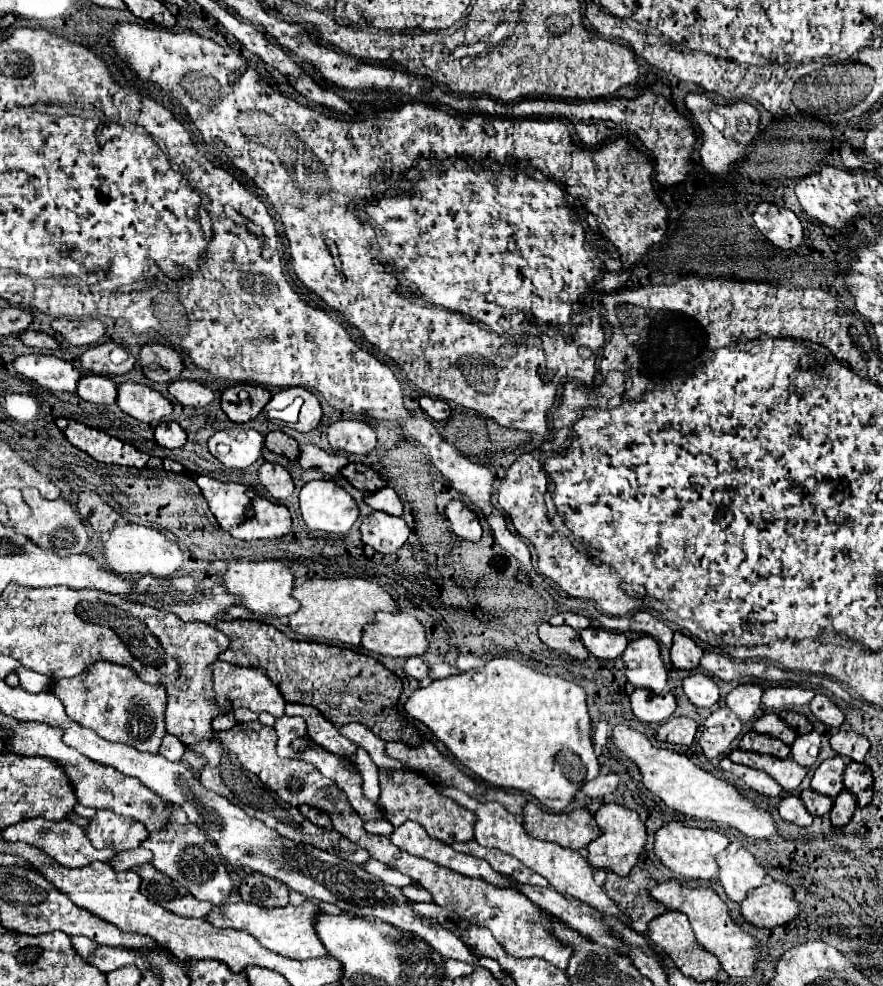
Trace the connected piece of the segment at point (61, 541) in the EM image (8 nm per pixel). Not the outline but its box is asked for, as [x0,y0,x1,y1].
[14,488,88,556]

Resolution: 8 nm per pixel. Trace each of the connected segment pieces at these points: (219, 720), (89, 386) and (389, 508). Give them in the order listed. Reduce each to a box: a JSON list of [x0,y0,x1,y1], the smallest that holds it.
[[212,712,236,730],[76,376,116,404],[364,486,402,516]]

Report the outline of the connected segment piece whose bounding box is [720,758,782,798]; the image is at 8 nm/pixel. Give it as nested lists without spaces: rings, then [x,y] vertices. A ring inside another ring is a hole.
[[[722,758],[720,768],[726,770],[726,772],[732,772],[732,774],[738,776],[738,778],[742,778],[744,784],[750,786],[752,790],[756,790],[758,794],[776,798],[776,796],[780,796],[780,792],[782,792],[780,784],[778,784],[776,780],[772,780],[766,772],[760,772],[760,770],[756,770],[756,768],[748,768],[748,766],[734,764],[734,762],[730,762],[728,758]]]

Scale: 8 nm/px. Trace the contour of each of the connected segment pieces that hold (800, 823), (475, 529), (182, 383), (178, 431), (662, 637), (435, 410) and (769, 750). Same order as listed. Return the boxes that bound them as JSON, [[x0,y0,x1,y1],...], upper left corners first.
[[778,796,814,828],[446,500,482,542],[168,380,214,408],[154,422,186,448],[632,612,674,648],[420,396,450,420],[738,730,790,760]]

